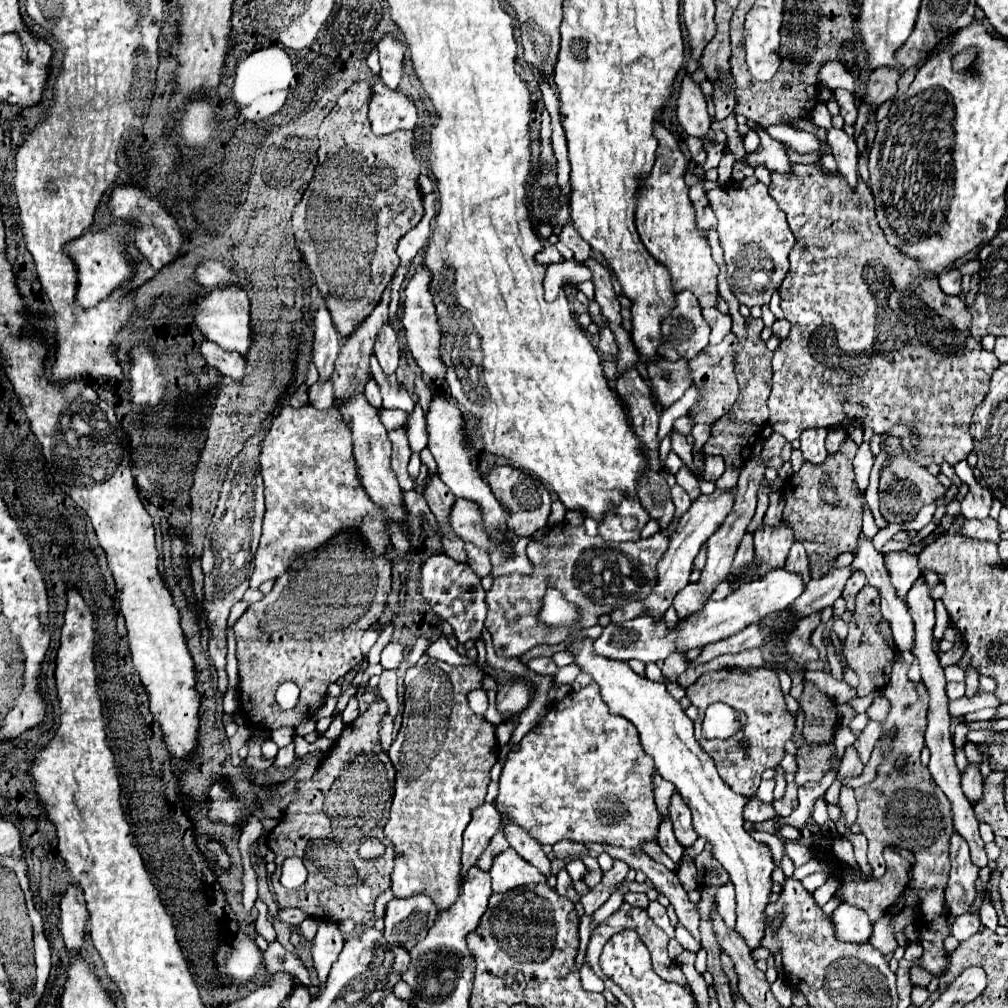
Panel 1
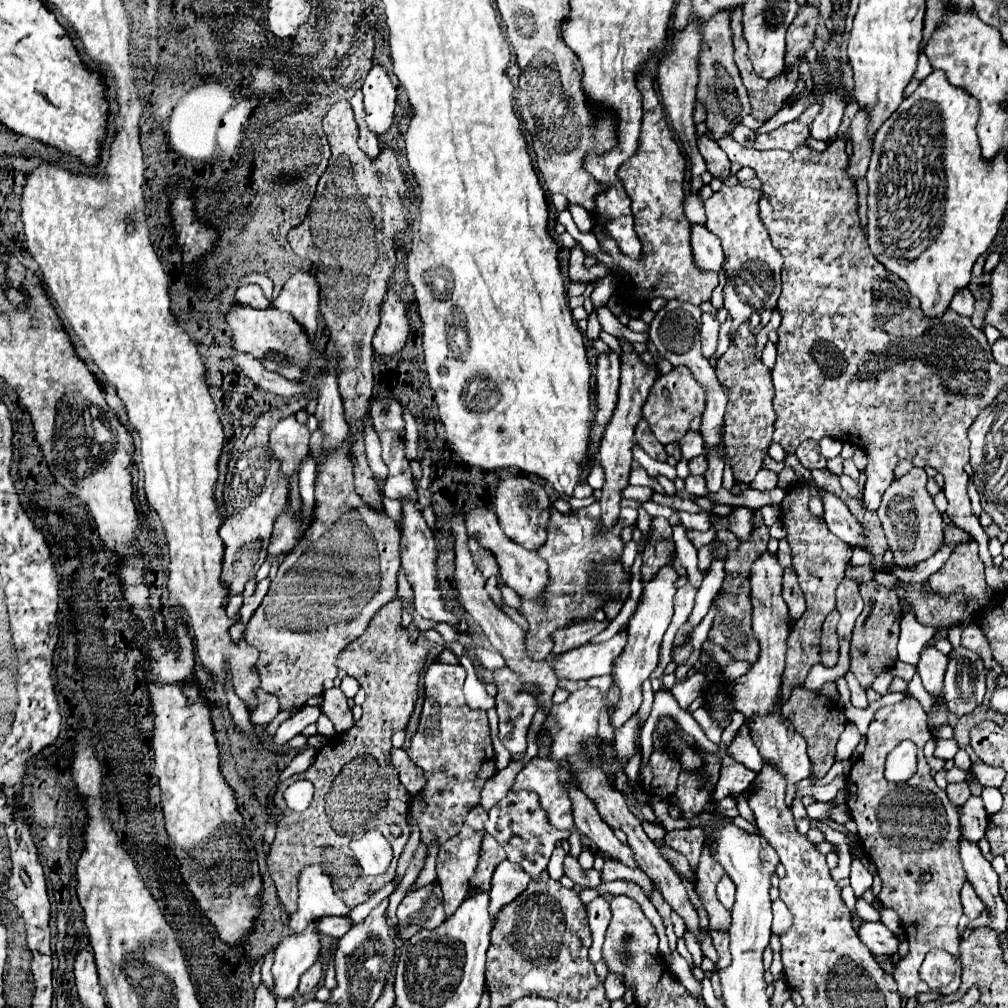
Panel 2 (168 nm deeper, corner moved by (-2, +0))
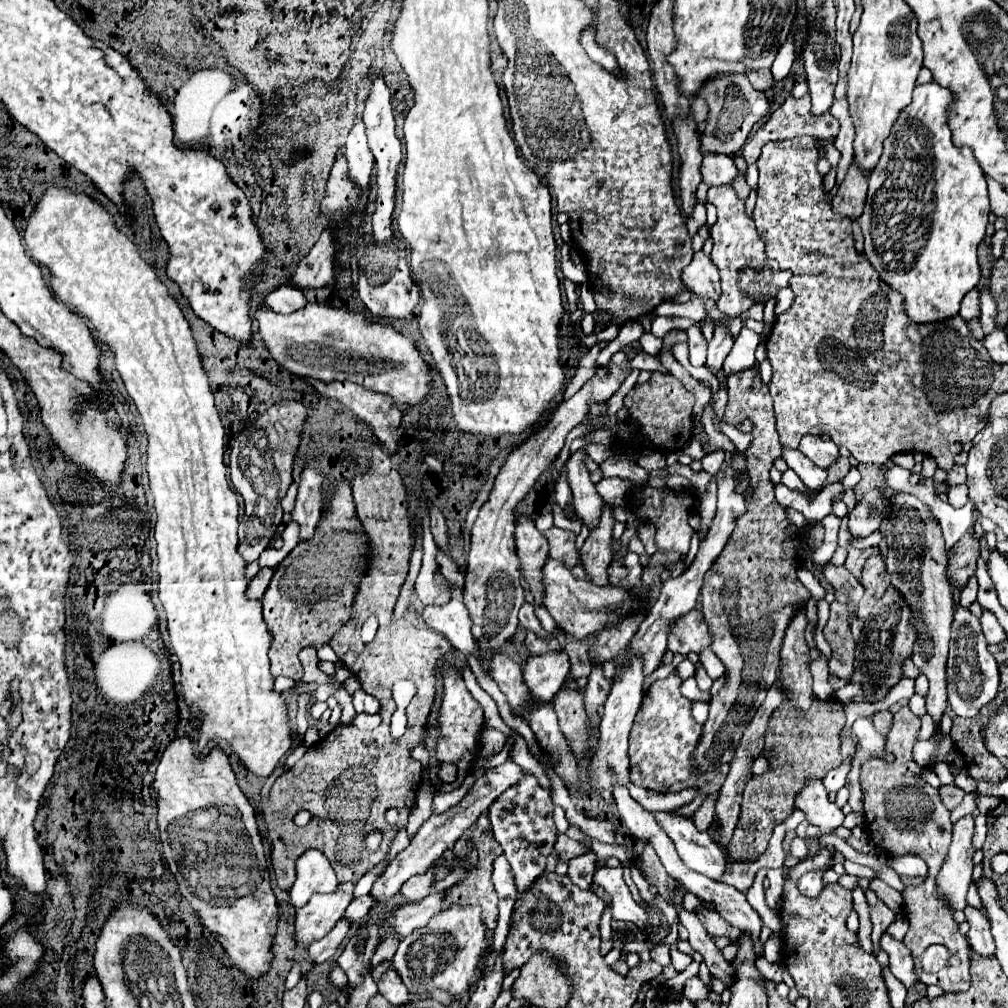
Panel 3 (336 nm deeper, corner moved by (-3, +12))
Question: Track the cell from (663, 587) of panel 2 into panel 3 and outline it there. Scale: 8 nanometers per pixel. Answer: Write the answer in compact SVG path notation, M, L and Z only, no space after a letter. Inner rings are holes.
M621 652L613 658L617 670L611 680L611 692L609 698L603 706L603 716L599 724L599 742L595 746L593 758L591 758L591 788L599 790L605 800L613 800L611 796L611 786L617 784L627 784L629 782L629 756L627 756L627 744L629 744L629 732L633 726L633 720L637 716L637 708L641 706L641 696L643 696L643 660L637 654L631 652Z

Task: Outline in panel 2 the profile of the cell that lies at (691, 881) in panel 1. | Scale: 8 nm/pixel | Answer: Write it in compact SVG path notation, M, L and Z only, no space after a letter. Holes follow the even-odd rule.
M688 828L688 830L672 830L666 832L664 842L670 848L676 848L680 854L688 858L692 868L696 868L696 860L700 858L700 848L704 844L704 828Z

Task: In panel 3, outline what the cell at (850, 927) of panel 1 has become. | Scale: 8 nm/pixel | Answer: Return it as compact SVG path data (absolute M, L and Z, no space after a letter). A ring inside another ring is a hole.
M883 932L881 948L889 954L889 964L891 964L893 976L899 978L905 984L905 988L911 988L917 982L917 976L913 972L911 952L905 948L905 944L895 940L889 932Z

